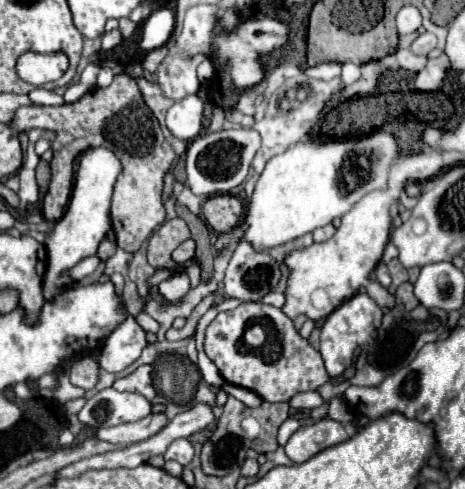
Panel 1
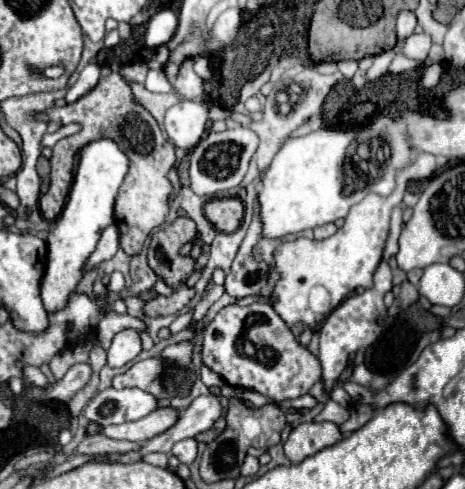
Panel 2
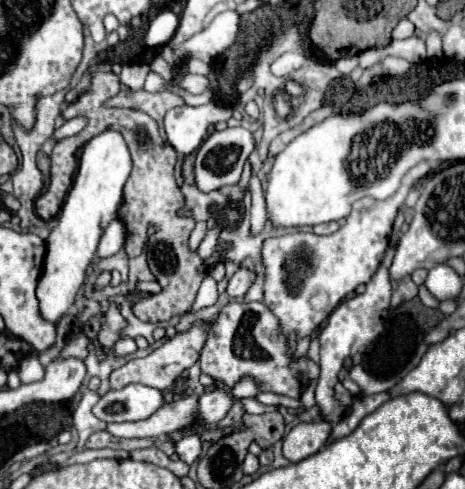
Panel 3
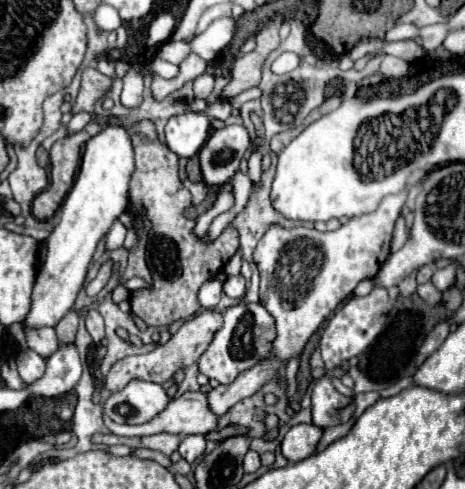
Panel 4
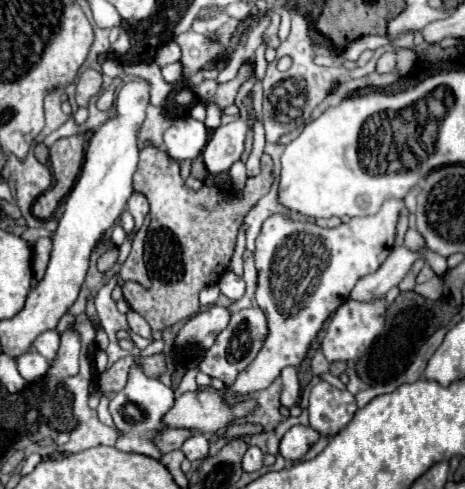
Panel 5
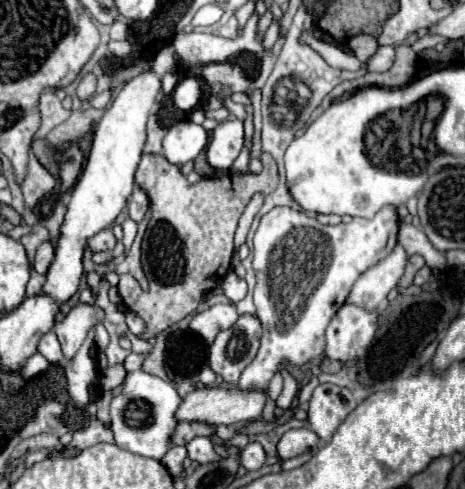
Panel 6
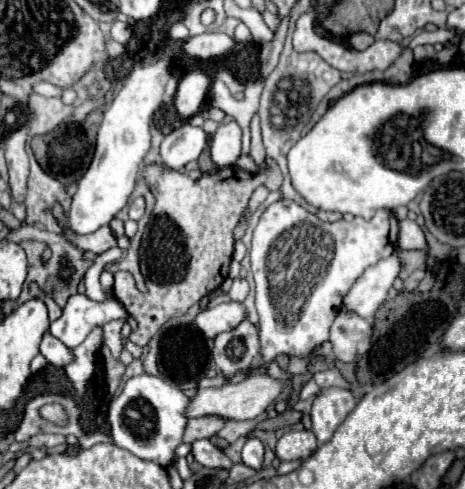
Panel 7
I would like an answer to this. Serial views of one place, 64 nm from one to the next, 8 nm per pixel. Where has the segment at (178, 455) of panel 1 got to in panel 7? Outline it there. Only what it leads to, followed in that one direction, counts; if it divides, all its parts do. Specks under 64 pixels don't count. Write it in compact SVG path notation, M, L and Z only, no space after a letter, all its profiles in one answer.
M196 440L192 444L192 454L194 458L206 466L206 468L220 468L220 470L230 470L234 464L232 460L222 452L218 450L210 440Z

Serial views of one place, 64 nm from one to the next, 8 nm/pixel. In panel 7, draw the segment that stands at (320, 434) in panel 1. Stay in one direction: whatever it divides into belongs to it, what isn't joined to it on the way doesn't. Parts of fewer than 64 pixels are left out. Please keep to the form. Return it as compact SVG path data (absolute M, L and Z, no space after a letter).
M290 430L276 442L276 456L282 462L306 460L318 448L316 436L310 430Z

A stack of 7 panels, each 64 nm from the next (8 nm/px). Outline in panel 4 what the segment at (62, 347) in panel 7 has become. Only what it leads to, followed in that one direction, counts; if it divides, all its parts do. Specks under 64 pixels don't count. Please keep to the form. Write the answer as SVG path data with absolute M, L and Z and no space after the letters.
M40 328L40 330L28 330L26 332L28 348L38 352L42 358L50 358L58 348L58 338L54 328Z

